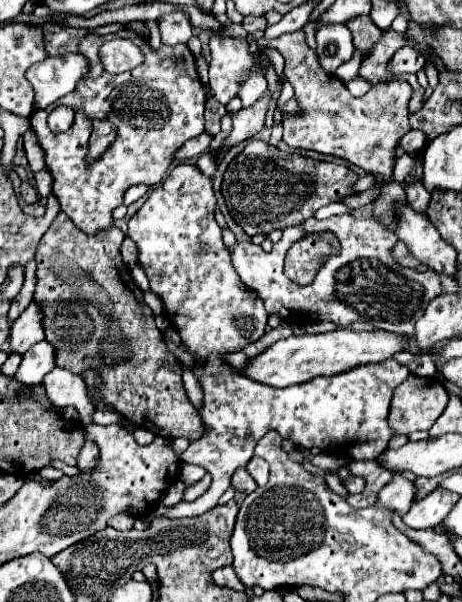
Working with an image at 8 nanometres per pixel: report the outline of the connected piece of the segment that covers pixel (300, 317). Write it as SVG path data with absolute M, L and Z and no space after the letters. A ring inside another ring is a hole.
M342 214L325 220L311 217L299 226L286 228L281 242L277 242L269 254L253 242L239 242L231 250L231 256L243 284L263 298L269 314L279 314L285 322L303 326L313 320L327 320L341 328L349 328L351 322L359 320L369 322L373 328L413 336L415 322L423 316L427 304L441 294L439 276L433 270L417 272L401 268L391 258L391 248L395 242L397 236L389 232L385 224L377 224L373 218ZM324 231L331 231L341 242L341 254L333 256L333 260L327 260L321 272L331 272L331 276L313 280L309 286L291 282L283 270L289 246L303 236ZM329 262L333 262L333 270L327 268L331 266Z

